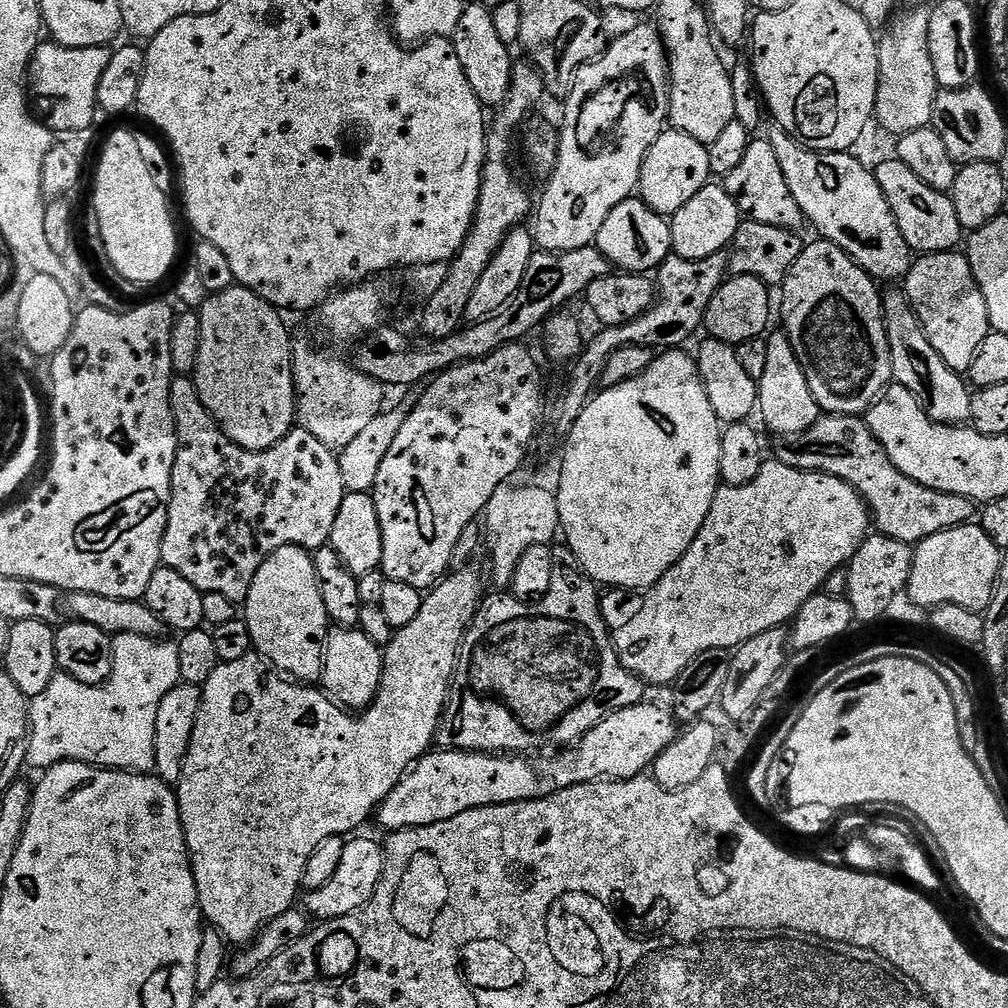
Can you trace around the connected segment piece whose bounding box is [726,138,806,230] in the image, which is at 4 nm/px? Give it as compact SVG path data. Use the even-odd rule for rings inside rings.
M766 138L753 139L746 150L746 158L726 178L728 193L736 200L741 213L749 216L752 224L765 224L775 228L793 230L805 227L806 221L802 210L798 210L798 202L794 202L794 194L790 194L790 186L786 186L786 174L782 174L782 166L778 162L778 154L774 154L774 146Z

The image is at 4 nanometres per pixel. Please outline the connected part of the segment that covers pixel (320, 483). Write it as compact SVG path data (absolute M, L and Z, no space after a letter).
M176 378L172 381L172 413L176 423L176 457L172 471L172 493L168 503L168 529L164 531L160 547L160 559L163 567L173 568L178 574L182 574L182 578L186 578L186 582L194 585L199 592L213 596L225 596L227 600L233 602L243 602L254 582L254 574L258 574L262 562L266 562L266 558L270 558L270 554L274 554L286 546L319 550L331 541L334 518L338 518L338 510L346 495L342 470L339 469L338 456L333 449L326 447L314 434L310 434L299 426L293 427L292 433L282 443L269 448L267 452L248 452L244 448L239 448L221 430L215 418L208 413L206 406L200 401L200 395L196 393L195 383L188 378Z

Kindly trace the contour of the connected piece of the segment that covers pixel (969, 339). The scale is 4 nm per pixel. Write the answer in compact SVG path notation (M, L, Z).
M963 251L935 252L924 254L913 263L907 276L903 277L902 288L911 305L916 310L916 317L924 328L926 338L934 350L944 359L955 372L964 374L971 368L982 342L986 342L990 325L988 323L988 311L986 310L986 298L980 287L976 285L976 279L972 273L972 267L967 255Z

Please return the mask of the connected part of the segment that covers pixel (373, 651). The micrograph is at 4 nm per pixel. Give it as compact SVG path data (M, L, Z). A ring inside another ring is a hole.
M336 626L329 631L328 645L324 647L324 674L322 677L322 688L329 697L332 696L340 704L348 708L364 710L371 705L380 693L380 680L384 676L384 652L370 637L356 626Z

